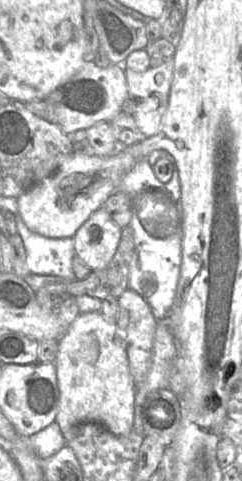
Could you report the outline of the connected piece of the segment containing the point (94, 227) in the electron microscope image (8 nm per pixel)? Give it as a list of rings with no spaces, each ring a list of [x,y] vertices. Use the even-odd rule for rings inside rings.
[[[100,207],[73,236],[75,255],[91,269],[91,272],[103,269],[116,252],[121,230],[122,228]]]

